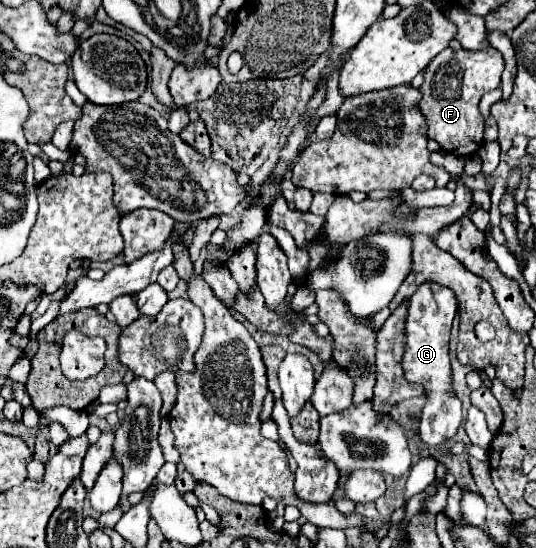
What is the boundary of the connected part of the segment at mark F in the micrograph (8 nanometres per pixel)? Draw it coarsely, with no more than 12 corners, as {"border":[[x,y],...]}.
{"border":[[496,48],[442,50],[424,74],[428,138],[454,156],[482,146]]}

